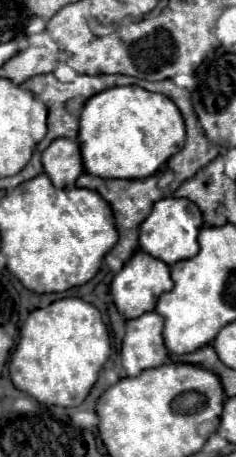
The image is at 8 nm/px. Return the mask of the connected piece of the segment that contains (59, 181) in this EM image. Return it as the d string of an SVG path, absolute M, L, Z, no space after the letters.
M55 139L43 153L43 167L55 187L73 187L83 173L83 159L75 139Z

